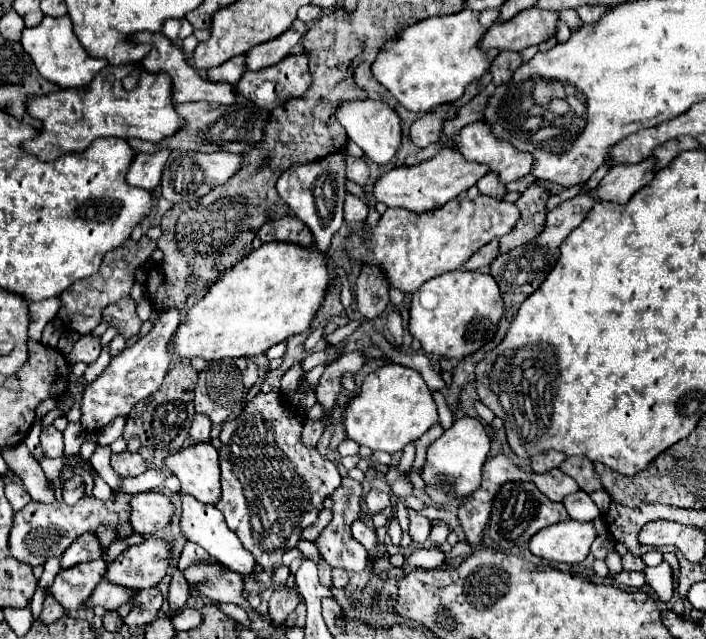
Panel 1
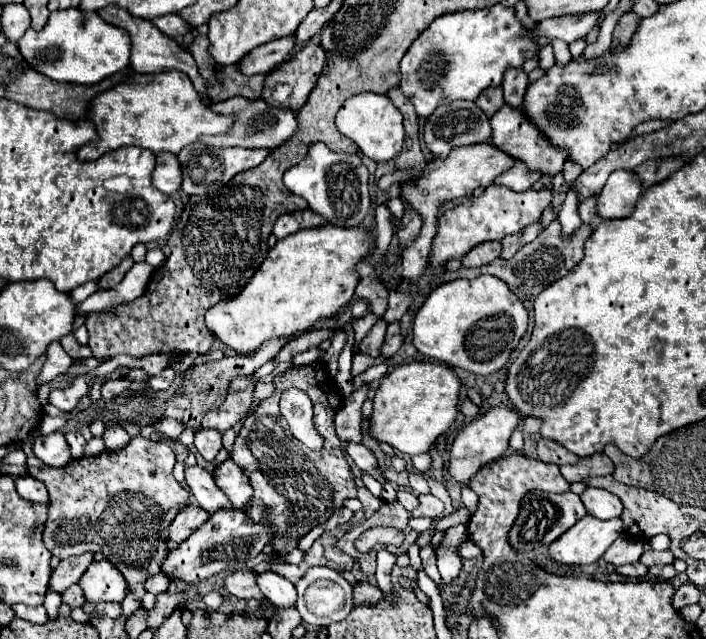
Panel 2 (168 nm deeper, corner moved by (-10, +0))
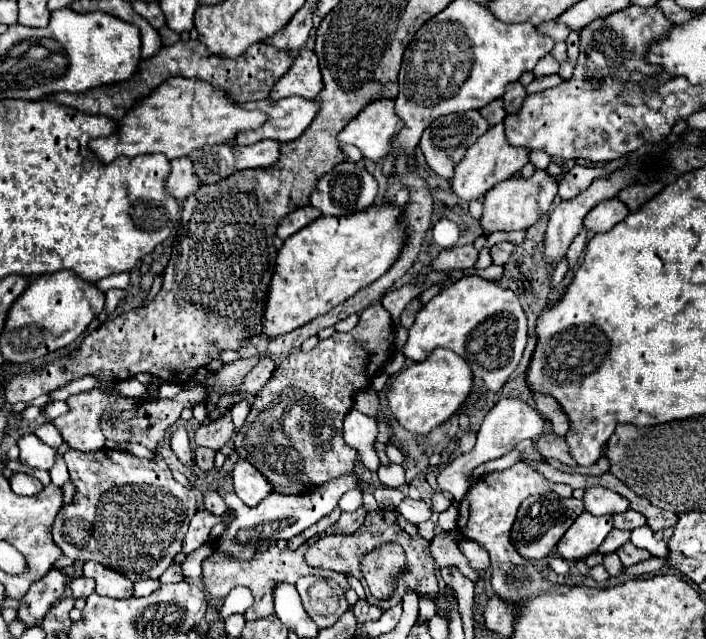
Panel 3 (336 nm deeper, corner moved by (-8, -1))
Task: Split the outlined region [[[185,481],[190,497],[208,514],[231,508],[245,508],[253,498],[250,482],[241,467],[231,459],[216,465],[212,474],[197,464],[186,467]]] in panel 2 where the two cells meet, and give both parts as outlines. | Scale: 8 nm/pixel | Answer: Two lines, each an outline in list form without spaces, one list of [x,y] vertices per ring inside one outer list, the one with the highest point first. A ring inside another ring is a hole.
[[[231,459],[216,465],[212,476],[218,489],[232,502],[233,508],[245,508],[247,502],[253,498],[250,482],[241,467],[238,467]]]
[[[199,465],[185,468],[185,481],[189,487],[190,497],[206,513],[214,514],[233,508],[230,499],[218,489],[212,474]]]

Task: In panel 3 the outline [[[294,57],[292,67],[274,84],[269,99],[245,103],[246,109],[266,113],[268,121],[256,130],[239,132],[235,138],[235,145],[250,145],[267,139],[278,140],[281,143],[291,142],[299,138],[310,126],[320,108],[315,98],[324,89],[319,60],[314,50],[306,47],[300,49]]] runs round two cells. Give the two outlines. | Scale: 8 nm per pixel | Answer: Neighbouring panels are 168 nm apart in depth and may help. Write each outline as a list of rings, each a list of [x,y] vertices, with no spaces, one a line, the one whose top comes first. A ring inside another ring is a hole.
[[[303,47],[294,57],[292,67],[274,84],[269,99],[281,100],[294,96],[315,99],[324,89],[319,60],[314,50]]]
[[[294,96],[281,100],[251,101],[244,107],[266,113],[268,121],[256,130],[239,132],[235,145],[250,145],[267,139],[281,143],[296,140],[310,126],[320,105],[316,99]]]

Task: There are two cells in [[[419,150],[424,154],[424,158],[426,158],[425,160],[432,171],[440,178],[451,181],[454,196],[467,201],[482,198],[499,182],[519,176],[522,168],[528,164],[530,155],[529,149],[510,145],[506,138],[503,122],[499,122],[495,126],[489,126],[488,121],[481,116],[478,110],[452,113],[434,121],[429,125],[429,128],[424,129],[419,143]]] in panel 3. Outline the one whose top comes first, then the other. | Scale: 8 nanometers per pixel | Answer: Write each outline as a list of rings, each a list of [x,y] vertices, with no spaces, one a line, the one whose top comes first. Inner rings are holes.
[[[478,110],[452,113],[440,117],[429,125],[429,128],[424,129],[419,143],[419,150],[424,154],[424,158],[426,158],[425,160],[432,171],[440,178],[452,181],[455,176],[456,165],[460,163],[468,148],[474,145],[488,128],[488,121],[481,116]]]
[[[503,122],[489,126],[484,135],[468,148],[460,163],[456,165],[455,176],[451,181],[454,196],[467,201],[482,198],[499,182],[519,176],[522,168],[529,162],[529,155],[529,149],[510,145]]]

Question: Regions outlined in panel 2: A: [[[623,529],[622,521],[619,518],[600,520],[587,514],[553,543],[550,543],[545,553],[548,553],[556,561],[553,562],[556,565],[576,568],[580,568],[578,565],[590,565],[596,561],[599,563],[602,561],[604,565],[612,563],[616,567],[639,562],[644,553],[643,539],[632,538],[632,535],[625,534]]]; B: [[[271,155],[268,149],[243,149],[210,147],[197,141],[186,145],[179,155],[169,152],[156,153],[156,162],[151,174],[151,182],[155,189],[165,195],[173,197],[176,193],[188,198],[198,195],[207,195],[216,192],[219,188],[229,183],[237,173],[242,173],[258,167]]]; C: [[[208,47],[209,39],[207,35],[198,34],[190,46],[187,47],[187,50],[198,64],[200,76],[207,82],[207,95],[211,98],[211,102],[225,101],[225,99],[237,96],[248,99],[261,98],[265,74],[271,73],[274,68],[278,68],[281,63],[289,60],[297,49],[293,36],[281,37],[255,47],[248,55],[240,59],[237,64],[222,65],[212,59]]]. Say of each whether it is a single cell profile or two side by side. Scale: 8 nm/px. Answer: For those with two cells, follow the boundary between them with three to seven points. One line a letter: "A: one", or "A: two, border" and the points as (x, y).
A: two, border (623, 533), (607, 547), (601, 558), (602, 560)
B: two, border (177, 155), (182, 177), (180, 184), (181, 192)
C: two, border (237, 64), (237, 68), (242, 74), (264, 74)

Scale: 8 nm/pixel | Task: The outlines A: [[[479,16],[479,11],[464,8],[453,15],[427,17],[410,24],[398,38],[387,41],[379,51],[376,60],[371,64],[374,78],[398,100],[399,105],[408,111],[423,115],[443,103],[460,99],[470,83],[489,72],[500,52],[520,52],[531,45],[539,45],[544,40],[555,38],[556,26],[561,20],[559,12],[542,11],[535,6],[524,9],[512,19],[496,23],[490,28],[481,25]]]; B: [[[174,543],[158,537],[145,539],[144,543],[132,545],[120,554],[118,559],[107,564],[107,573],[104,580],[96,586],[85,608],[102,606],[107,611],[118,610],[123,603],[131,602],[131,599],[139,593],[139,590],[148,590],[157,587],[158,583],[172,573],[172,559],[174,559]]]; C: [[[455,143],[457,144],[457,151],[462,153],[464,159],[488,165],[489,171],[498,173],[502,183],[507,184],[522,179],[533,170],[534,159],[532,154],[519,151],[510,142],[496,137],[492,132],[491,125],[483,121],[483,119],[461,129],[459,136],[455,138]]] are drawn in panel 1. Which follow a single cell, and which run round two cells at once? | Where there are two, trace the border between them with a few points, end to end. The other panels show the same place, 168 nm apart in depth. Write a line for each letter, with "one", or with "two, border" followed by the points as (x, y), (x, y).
A: two, border (487, 28), (480, 39), (480, 45), (484, 49), (498, 48), (501, 51)
B: two, border (104, 580), (121, 584), (138, 590)
C: one

